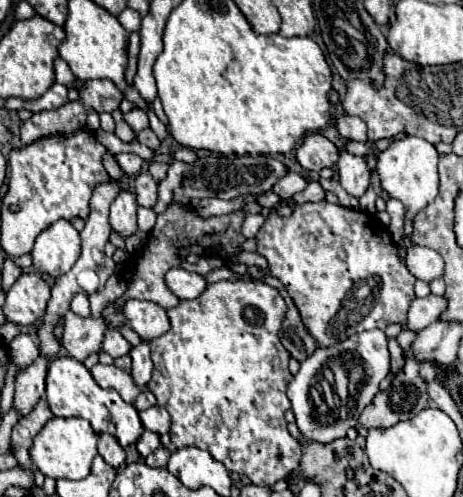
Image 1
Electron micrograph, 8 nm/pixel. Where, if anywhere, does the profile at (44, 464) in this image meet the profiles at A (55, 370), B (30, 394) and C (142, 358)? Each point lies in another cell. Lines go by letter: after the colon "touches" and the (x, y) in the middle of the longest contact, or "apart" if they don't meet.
A: touches (80, 417)
B: apart
C: apart

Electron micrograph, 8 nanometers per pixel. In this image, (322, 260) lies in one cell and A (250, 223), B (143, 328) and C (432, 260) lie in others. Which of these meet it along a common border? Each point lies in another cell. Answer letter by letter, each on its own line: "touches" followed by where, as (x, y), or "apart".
A: touches (260, 227)
B: apart
C: touches (409, 271)

